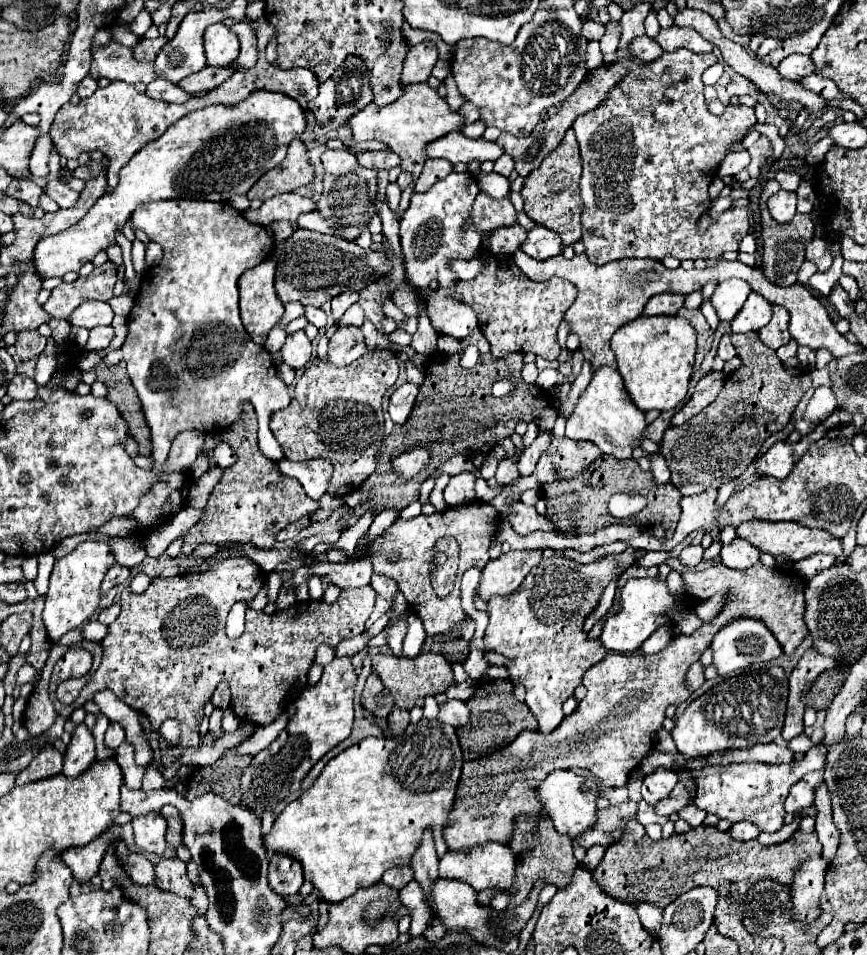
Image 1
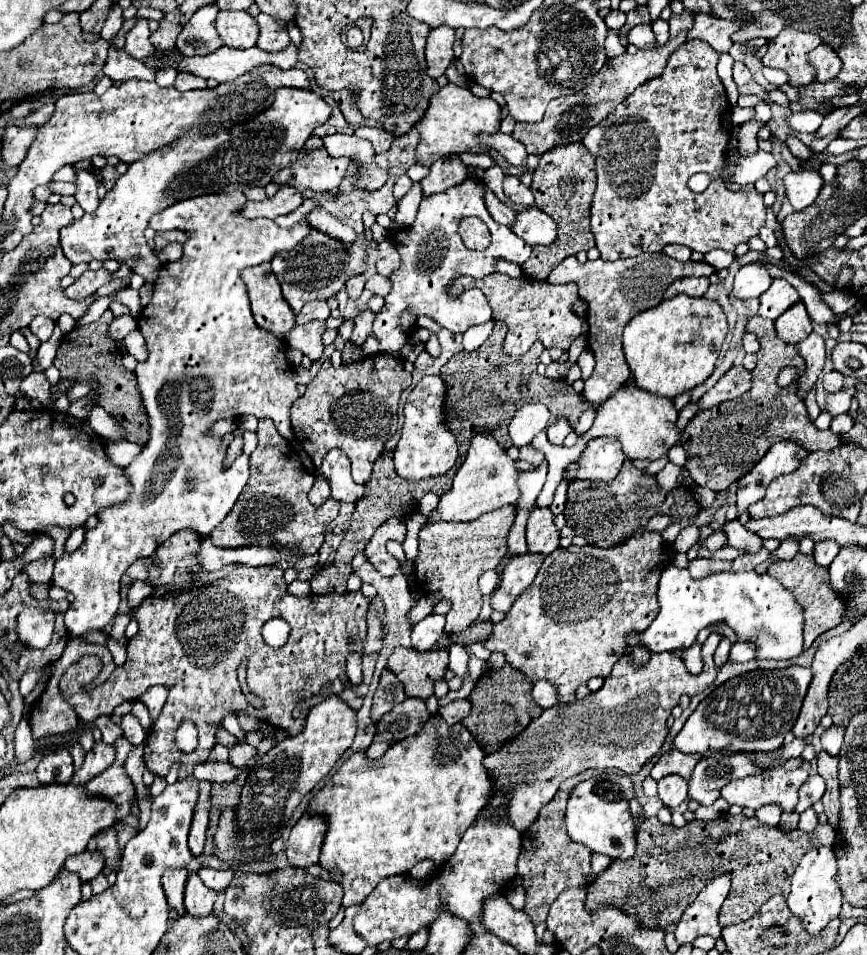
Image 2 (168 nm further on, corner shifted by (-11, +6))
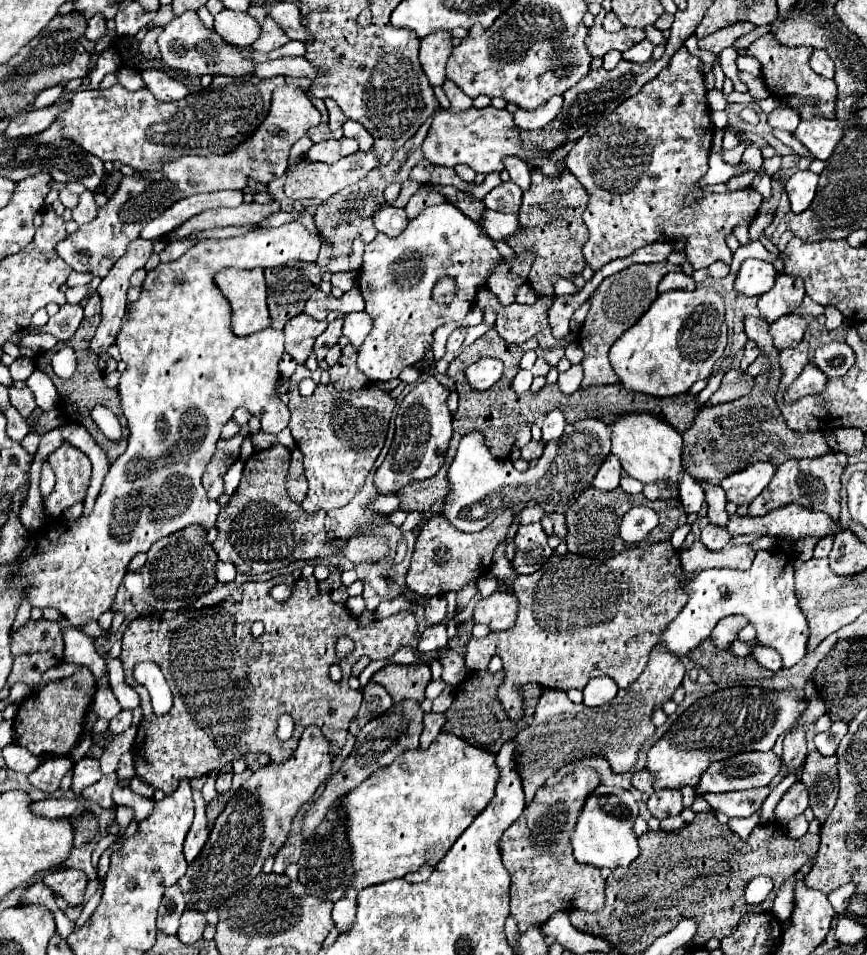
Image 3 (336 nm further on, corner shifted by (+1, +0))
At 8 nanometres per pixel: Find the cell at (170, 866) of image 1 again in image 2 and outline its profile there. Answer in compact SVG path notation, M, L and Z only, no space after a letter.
M189 872L187 884L185 884L185 910L187 910L187 914L195 914L195 916L211 914L215 898L217 898L217 892L207 888L201 882L201 878L197 876L197 872Z

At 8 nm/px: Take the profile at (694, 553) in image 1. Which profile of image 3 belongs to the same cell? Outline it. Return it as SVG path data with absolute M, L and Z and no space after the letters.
M707 524L703 530L701 530L701 542L709 548L709 550L721 550L729 544L731 540L731 534L727 532L727 528L723 526L713 526L713 524Z

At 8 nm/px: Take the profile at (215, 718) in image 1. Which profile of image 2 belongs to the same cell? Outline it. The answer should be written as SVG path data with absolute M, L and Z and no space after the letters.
M237 740L237 744L233 744L233 746L229 748L229 762L231 762L235 768L241 768L241 766L245 766L251 758L255 758L255 754L257 754L257 748L255 748L255 746L251 746L251 744L245 742L245 740Z

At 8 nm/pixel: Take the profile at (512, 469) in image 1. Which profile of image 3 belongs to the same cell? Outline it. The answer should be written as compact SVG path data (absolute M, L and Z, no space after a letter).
M531 440L527 446L521 448L521 458L527 460L527 462L535 462L535 460L541 458L543 448L545 448L545 442L543 442L543 440L539 440L539 442L533 442L533 440Z

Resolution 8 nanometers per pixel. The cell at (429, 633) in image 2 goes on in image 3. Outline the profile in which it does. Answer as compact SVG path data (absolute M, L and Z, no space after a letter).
M433 624L425 632L421 632L421 642L419 642L419 652L431 652L431 650L441 650L447 646L447 626L445 624Z

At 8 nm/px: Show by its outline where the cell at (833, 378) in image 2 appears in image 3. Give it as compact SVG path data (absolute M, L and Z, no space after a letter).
M807 364L803 368L803 372L799 374L799 378L785 390L785 402L787 402L787 396L793 398L793 400L799 400L807 394L819 394L823 390L827 382L827 376L813 364Z

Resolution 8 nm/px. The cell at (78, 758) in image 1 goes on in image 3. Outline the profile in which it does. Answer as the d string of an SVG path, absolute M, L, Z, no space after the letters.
M81 758L73 766L73 786L71 786L71 790L75 794L81 794L87 786L99 782L101 776L103 774L101 774L101 768L99 768L99 760L95 760L95 758Z

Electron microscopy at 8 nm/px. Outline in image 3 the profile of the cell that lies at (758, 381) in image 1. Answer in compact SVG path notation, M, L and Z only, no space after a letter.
M747 318L745 332L751 340L757 342L761 354L765 354L773 362L773 368L755 378L755 386L745 398L737 402L701 408L697 422L683 434L685 470L697 482L703 482L703 480L721 482L729 474L739 472L755 462L771 462L779 466L791 458L817 458L829 450L823 432L799 436L799 434L793 434L793 430L789 430L785 426L785 420L781 418L781 412L775 402L777 382L781 378L779 352L771 342L769 324L761 318Z

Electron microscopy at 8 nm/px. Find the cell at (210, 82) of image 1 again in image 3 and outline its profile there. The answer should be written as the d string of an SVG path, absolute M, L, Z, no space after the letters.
M143 70L141 76L143 76L143 82L145 82L145 88L159 102L175 102L175 100L185 98L189 94L189 90L187 90L185 84L181 84L179 80L169 78L161 70Z

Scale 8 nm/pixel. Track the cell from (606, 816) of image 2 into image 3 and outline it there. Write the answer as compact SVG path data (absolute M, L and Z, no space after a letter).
M601 784L585 800L585 810L581 812L581 818L575 826L575 832L571 838L575 860L597 866L597 868L607 866L611 870L619 866L629 866L639 856L637 834L633 832L633 824L637 816L639 816L639 806L629 790Z

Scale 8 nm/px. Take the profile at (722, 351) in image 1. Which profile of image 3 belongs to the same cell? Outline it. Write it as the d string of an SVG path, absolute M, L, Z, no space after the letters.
M749 340L747 342L747 346L745 346L745 350L743 350L743 360L741 360L741 370L747 370L747 366L757 358L757 354L759 354L759 348L757 348L757 344L753 342L753 340Z

